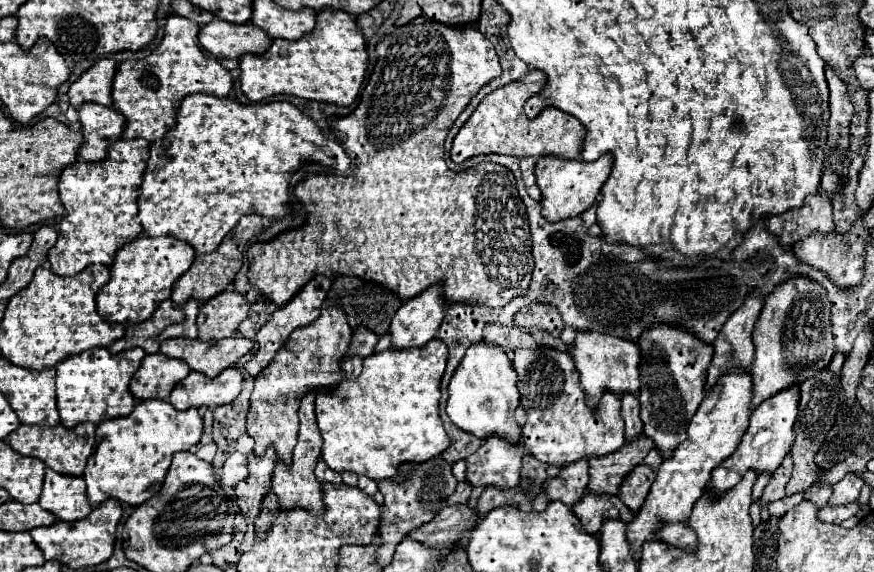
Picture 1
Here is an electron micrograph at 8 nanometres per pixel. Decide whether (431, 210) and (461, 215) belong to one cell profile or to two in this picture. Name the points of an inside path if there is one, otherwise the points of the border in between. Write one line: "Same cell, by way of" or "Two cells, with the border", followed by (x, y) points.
Same cell, by way of (449, 223)

